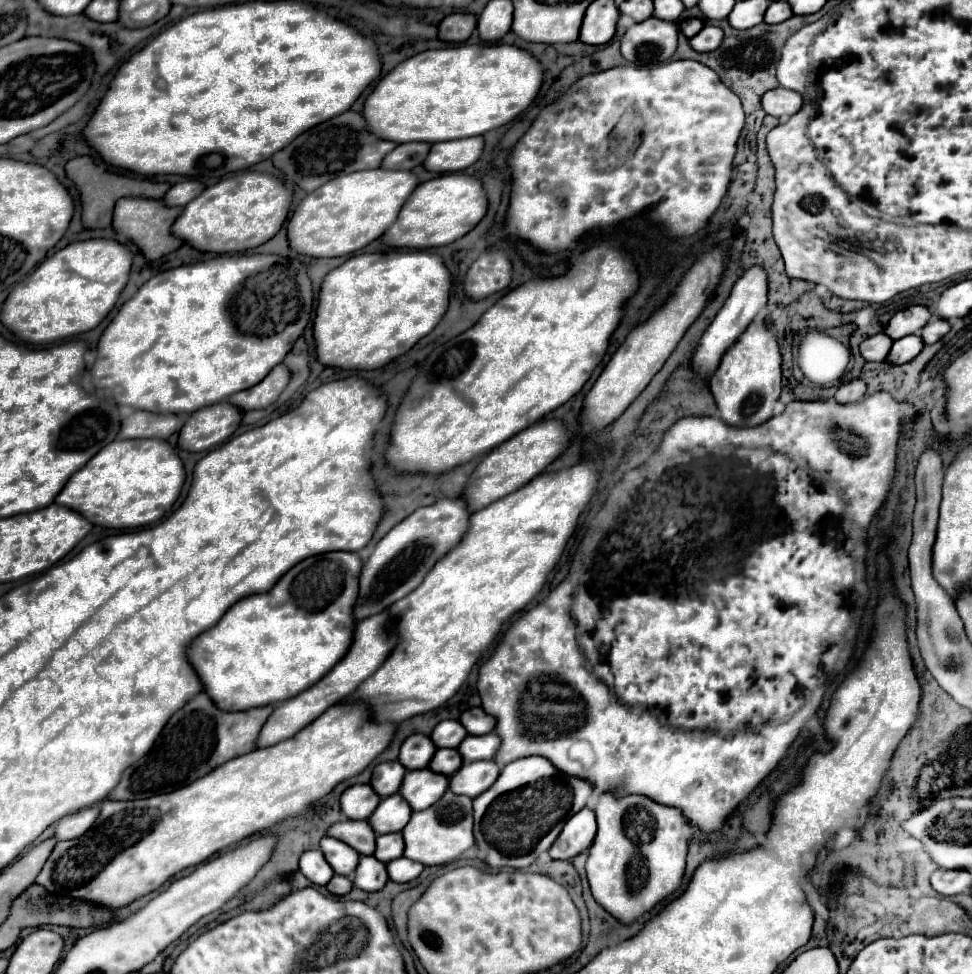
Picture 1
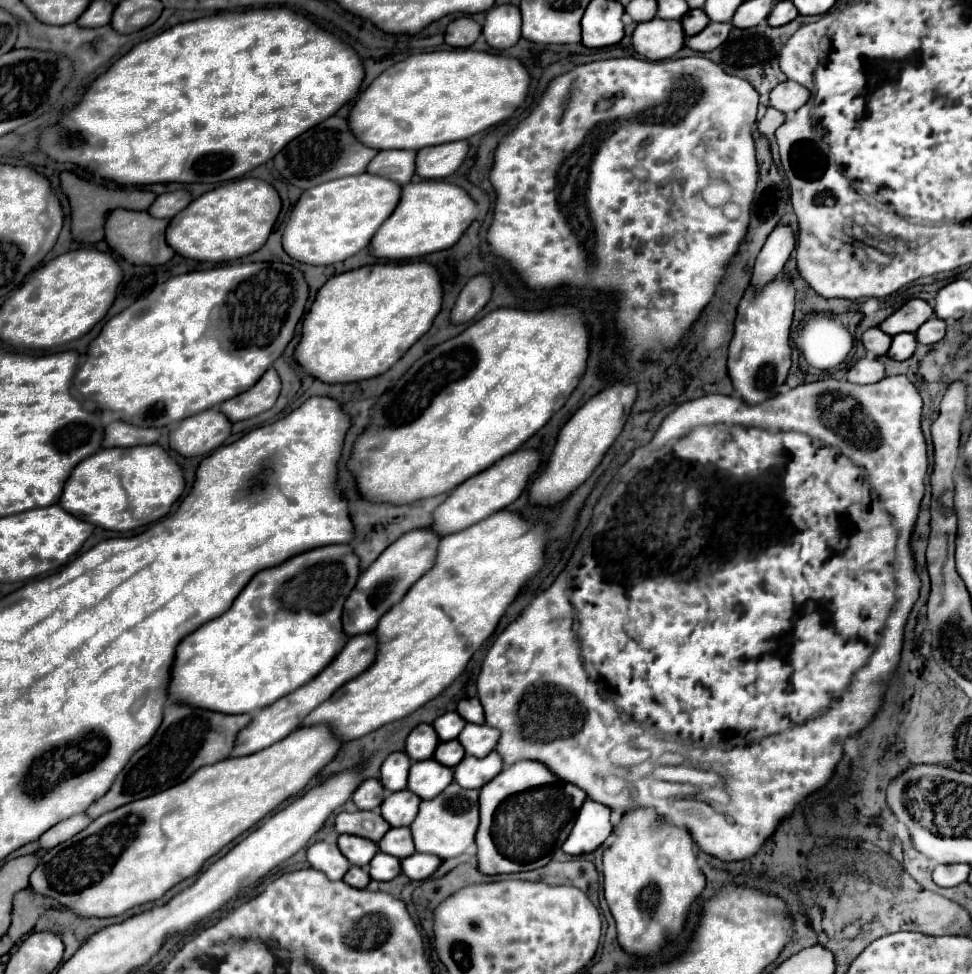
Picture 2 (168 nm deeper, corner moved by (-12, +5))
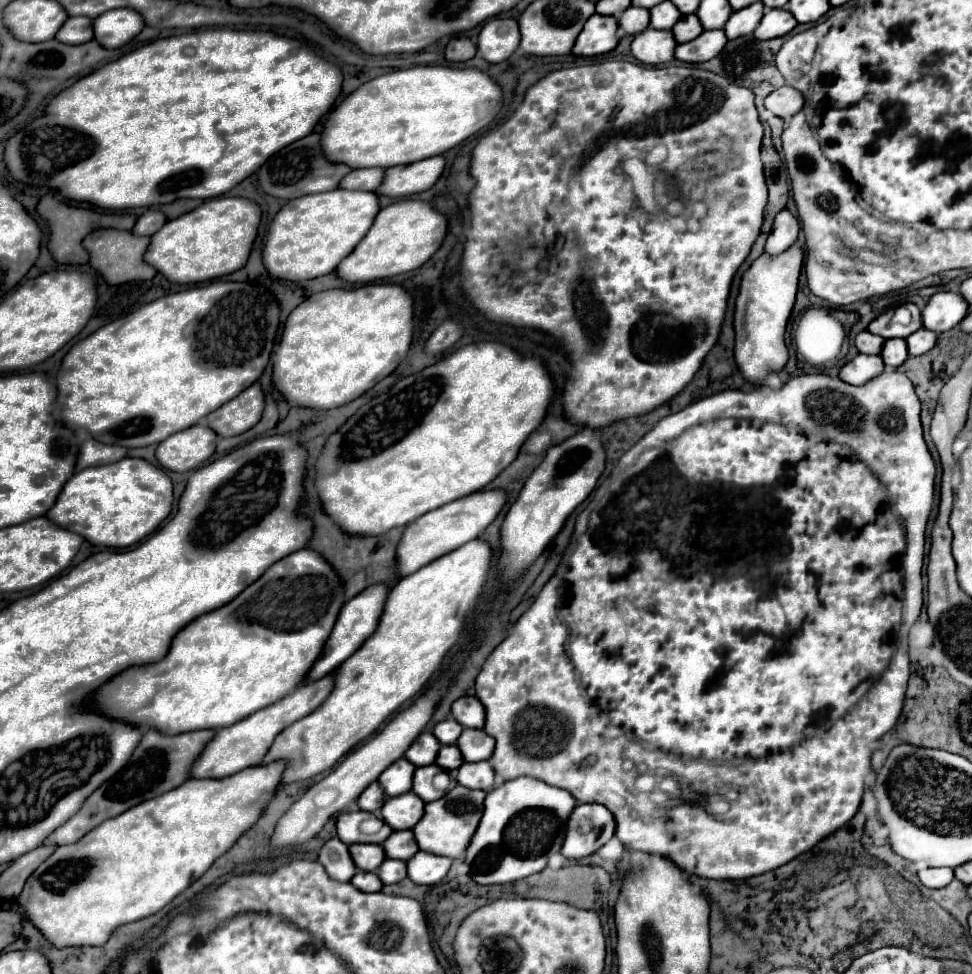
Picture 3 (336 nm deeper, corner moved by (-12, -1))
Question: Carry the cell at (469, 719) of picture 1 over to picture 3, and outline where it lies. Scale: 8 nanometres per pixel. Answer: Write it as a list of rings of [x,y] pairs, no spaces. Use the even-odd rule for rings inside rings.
[[[460,697],[458,701],[454,701],[452,717],[462,727],[472,727],[472,729],[484,729],[484,721],[486,721],[484,705],[476,697]]]

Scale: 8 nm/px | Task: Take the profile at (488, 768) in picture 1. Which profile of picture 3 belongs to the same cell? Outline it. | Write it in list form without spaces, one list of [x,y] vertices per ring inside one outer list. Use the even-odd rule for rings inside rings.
[[[490,761],[478,763],[464,763],[456,773],[456,781],[468,789],[482,789],[490,791],[494,785],[494,769]]]

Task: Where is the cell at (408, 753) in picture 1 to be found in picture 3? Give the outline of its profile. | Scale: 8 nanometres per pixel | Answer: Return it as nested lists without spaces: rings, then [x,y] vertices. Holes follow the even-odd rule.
[[[424,731],[424,733],[410,745],[410,749],[406,751],[404,757],[406,757],[410,763],[414,763],[416,767],[422,767],[422,765],[434,763],[438,751],[440,751],[438,739],[436,739],[432,733]]]

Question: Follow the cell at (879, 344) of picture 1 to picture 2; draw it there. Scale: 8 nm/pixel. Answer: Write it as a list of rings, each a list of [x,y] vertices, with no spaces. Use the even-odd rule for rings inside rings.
[[[868,329],[864,335],[862,335],[862,343],[864,347],[874,353],[876,357],[882,357],[888,353],[890,349],[890,343],[892,343],[892,337],[888,337],[882,329]]]

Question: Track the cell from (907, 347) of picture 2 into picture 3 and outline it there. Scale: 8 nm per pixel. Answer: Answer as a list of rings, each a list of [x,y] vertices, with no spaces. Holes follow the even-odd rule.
[[[886,339],[880,355],[882,355],[886,367],[894,367],[894,369],[900,367],[908,357],[906,341],[904,339]]]

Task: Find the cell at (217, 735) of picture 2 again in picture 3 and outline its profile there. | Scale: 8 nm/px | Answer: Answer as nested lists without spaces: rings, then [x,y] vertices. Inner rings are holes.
[[[148,729],[144,733],[142,741],[138,743],[136,751],[132,753],[130,761],[112,779],[106,779],[84,801],[84,807],[80,807],[80,811],[72,819],[68,819],[68,823],[60,825],[52,835],[48,835],[48,839],[44,843],[56,843],[58,847],[76,843],[82,835],[86,835],[88,831],[98,827],[102,821],[116,817],[116,815],[128,811],[130,807],[134,807],[142,801],[148,801],[152,797],[158,797],[174,787],[180,787],[188,779],[188,771],[190,771],[194,759],[200,755],[200,751],[206,747],[206,743],[212,737],[214,737],[212,729],[190,731],[190,733],[180,733],[180,735],[160,735],[156,729]]]

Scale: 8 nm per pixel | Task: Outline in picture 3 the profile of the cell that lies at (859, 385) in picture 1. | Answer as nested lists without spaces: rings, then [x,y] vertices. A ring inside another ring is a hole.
[[[858,353],[840,369],[840,379],[850,385],[862,385],[872,377],[884,371],[884,363],[880,355],[862,355]]]

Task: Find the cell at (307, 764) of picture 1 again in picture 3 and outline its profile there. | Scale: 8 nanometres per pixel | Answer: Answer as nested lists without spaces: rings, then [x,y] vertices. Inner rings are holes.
[[[274,761],[266,767],[250,767],[224,779],[188,779],[188,783],[182,783],[176,791],[168,791],[168,795],[158,795],[116,819],[106,819],[78,843],[58,847],[30,875],[18,897],[24,917],[58,949],[104,945],[116,927],[158,913],[224,855],[256,823],[266,803],[274,797],[282,771],[282,763]]]

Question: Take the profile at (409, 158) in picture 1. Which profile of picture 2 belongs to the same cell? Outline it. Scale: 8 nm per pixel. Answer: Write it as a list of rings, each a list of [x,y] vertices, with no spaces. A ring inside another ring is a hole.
[[[392,149],[380,151],[368,165],[368,173],[382,175],[388,179],[398,181],[400,185],[410,183],[412,175],[416,173],[416,153],[412,149]]]

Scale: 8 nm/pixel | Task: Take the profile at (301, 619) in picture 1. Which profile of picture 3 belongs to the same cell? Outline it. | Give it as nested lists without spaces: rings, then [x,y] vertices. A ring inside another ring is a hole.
[[[308,549],[294,551],[268,567],[268,571],[236,595],[236,599],[182,627],[174,635],[168,655],[160,659],[160,663],[148,663],[148,667],[128,667],[124,675],[104,683],[104,687],[92,695],[92,703],[98,703],[104,715],[112,715],[112,719],[124,719],[124,723],[128,721],[138,725],[142,731],[156,727],[162,735],[230,727],[254,711],[280,701],[300,685],[308,667],[312,667],[320,657],[344,603],[342,597],[342,581],[320,553]]]

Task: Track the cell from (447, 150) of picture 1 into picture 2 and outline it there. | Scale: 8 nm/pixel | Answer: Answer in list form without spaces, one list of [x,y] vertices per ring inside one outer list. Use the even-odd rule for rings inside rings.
[[[468,141],[424,147],[418,151],[416,173],[424,179],[444,179],[462,167],[464,159],[468,157],[468,151],[470,151]]]

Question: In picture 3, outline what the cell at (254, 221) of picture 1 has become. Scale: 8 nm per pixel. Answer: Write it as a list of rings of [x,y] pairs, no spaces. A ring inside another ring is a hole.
[[[216,197],[198,209],[168,221],[144,253],[144,261],[178,285],[220,279],[244,267],[260,223],[260,207],[242,197]]]

